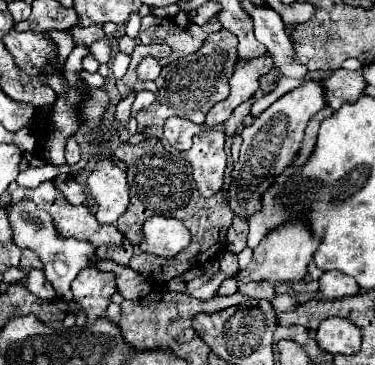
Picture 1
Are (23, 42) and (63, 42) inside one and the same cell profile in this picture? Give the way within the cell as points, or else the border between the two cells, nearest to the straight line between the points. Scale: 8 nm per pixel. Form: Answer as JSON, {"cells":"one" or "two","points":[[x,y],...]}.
{"cells":"two","points":[[46,32],[46,36],[54,43],[56,49],[56,55],[52,56],[50,62],[59,73]]}

